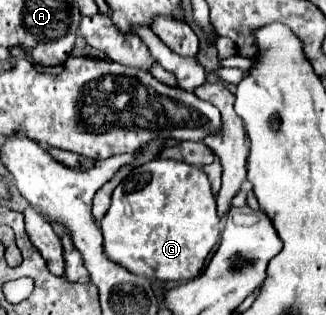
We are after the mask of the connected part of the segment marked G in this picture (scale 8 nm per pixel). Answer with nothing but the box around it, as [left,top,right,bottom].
[101,158,219,282]

